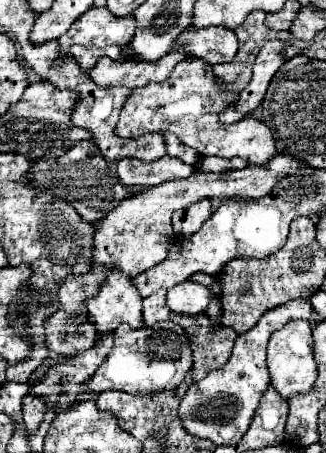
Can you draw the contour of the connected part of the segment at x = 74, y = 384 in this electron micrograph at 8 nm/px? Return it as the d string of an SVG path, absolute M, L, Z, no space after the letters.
M107 335L91 349L75 353L75 357L69 357L63 363L53 365L45 375L45 379L41 377L35 385L31 385L31 393L43 397L45 401L53 401L55 407L59 409L69 409L77 401L83 383L103 363L111 347L113 347L113 337Z

